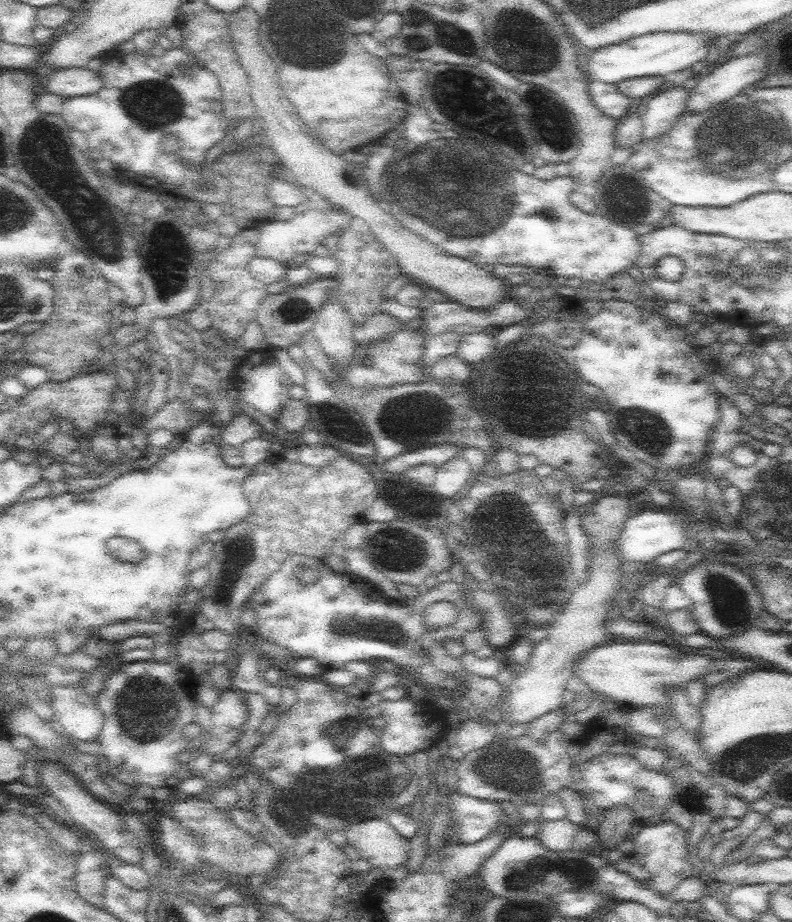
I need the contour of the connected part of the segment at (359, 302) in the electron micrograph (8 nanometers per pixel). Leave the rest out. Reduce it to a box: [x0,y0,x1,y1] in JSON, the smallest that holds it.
[334,217,402,326]

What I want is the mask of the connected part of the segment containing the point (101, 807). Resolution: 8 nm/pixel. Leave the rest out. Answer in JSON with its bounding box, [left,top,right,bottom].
[38,758,142,864]

